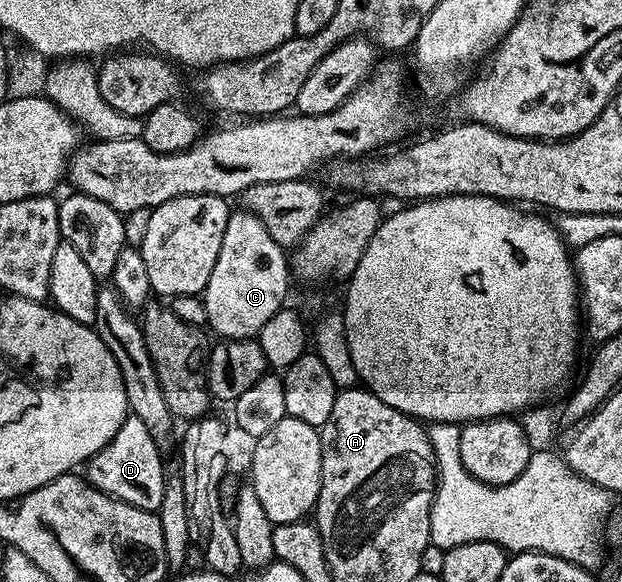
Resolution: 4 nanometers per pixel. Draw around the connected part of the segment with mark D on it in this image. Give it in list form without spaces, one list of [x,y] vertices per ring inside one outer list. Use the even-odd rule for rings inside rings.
[[[129,414],[123,425],[118,429],[118,433],[114,433],[112,440],[92,459],[88,460],[86,464],[86,470],[88,470],[86,478],[93,487],[110,497],[114,497],[118,501],[126,501],[138,509],[159,512],[166,478],[164,459],[160,456],[160,451],[162,451],[161,444],[156,443],[154,437],[150,437],[150,429],[146,429],[146,425],[138,417]]]

